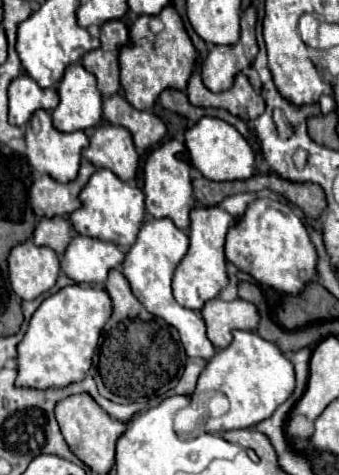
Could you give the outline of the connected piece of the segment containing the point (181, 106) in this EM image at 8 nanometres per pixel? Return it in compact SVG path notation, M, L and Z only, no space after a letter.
M166 89L166 91L160 93L160 103L162 103L162 107L166 107L168 111L174 111L174 113L178 113L178 115L184 115L186 119L190 119L190 121L194 121L194 123L200 121L202 117L218 117L218 119L234 125L244 137L248 137L248 127L246 127L246 123L244 123L240 117L234 117L234 115L230 115L230 113L224 111L224 109L194 107L194 105L188 101L188 97L186 97L184 91Z

